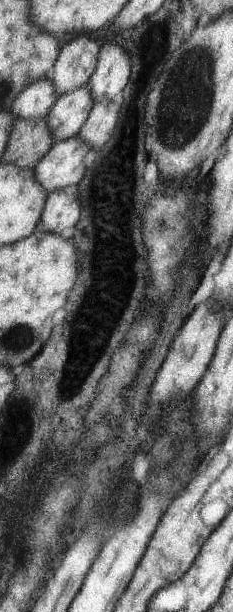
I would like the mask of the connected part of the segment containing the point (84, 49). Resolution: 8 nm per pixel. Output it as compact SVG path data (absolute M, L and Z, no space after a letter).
M87 33L79 34L60 48L48 73L58 95L88 83L99 48Z

